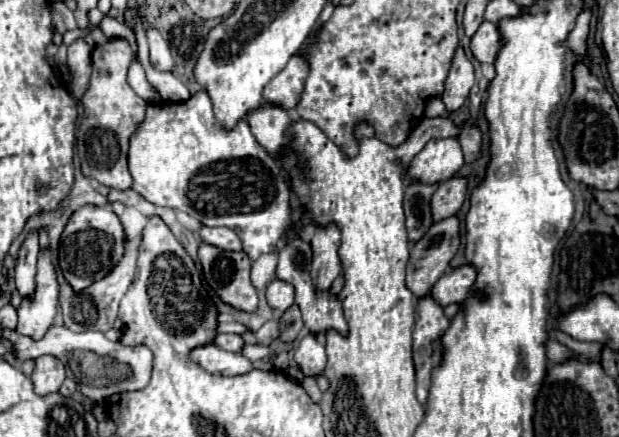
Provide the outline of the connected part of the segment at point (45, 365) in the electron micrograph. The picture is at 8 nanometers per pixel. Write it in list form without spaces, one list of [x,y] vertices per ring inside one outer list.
[[[47,356],[47,360],[35,360],[35,370],[31,374],[31,380],[35,386],[35,394],[39,396],[53,394],[61,388],[65,380],[65,368],[53,356]]]

